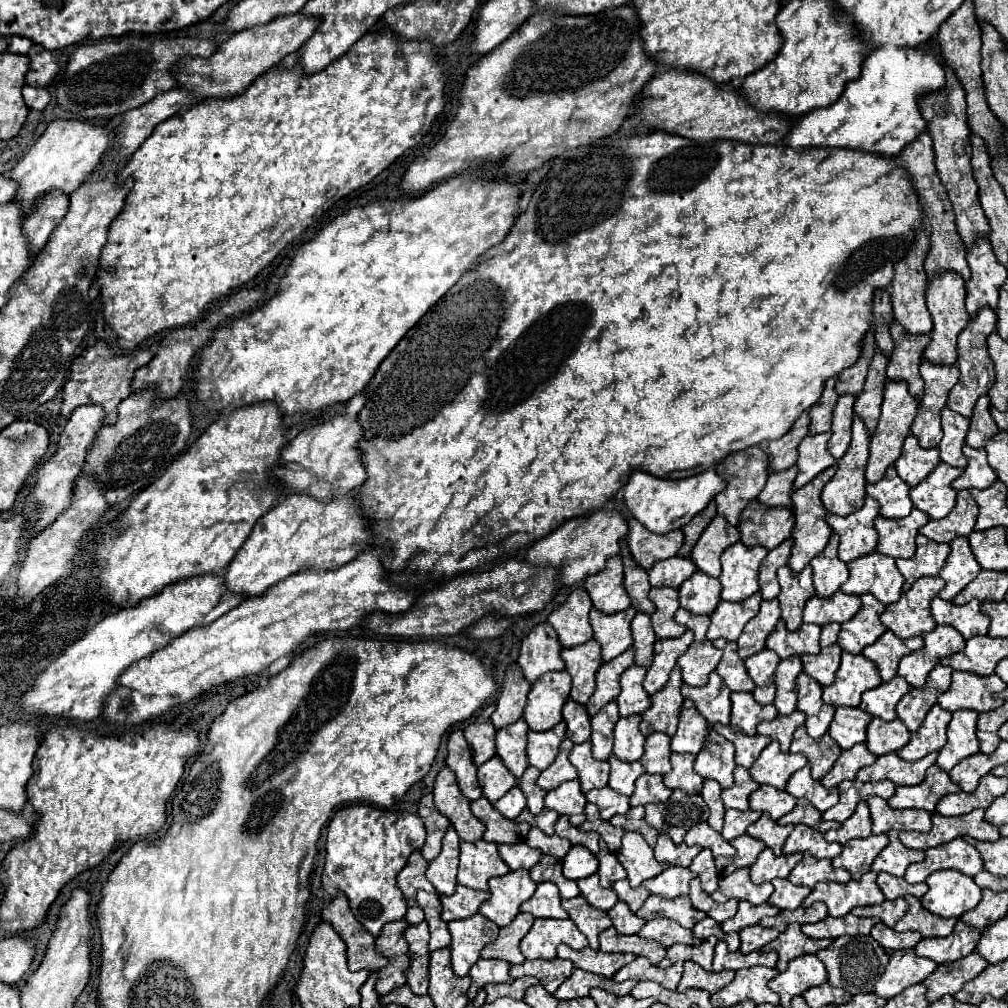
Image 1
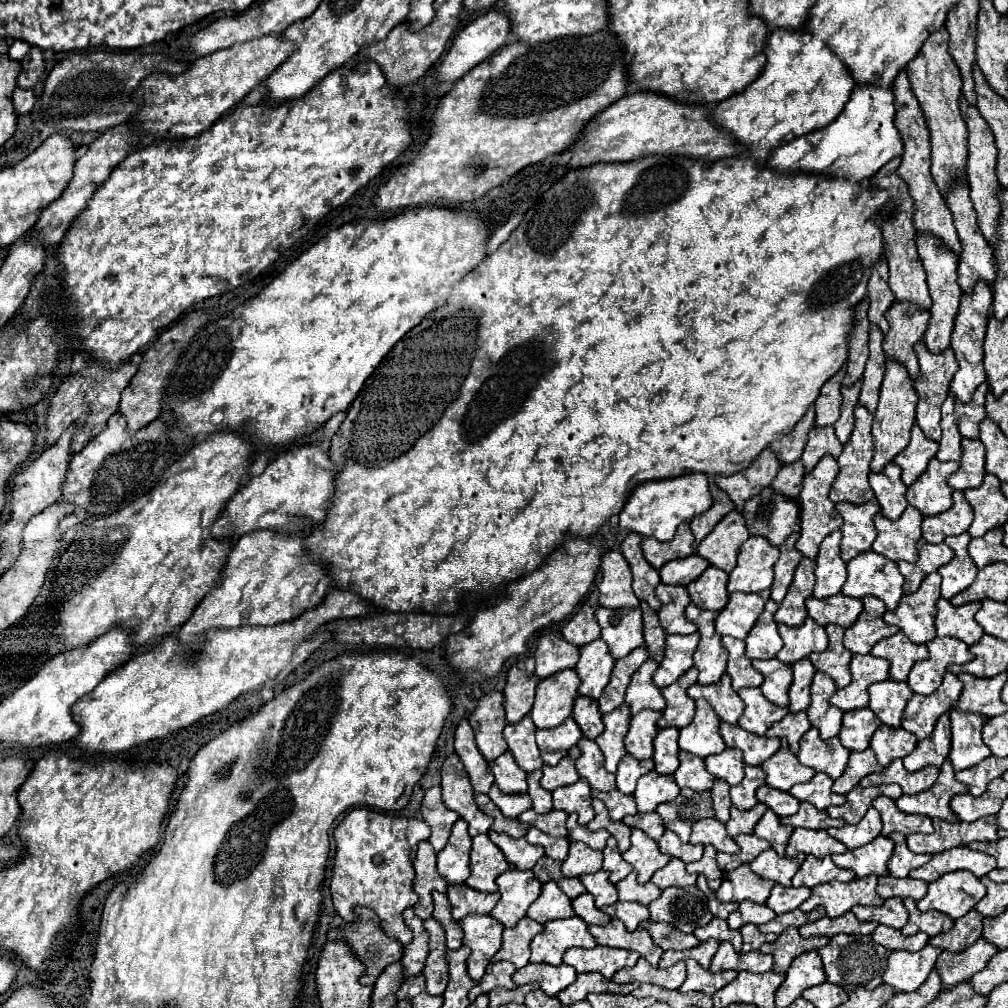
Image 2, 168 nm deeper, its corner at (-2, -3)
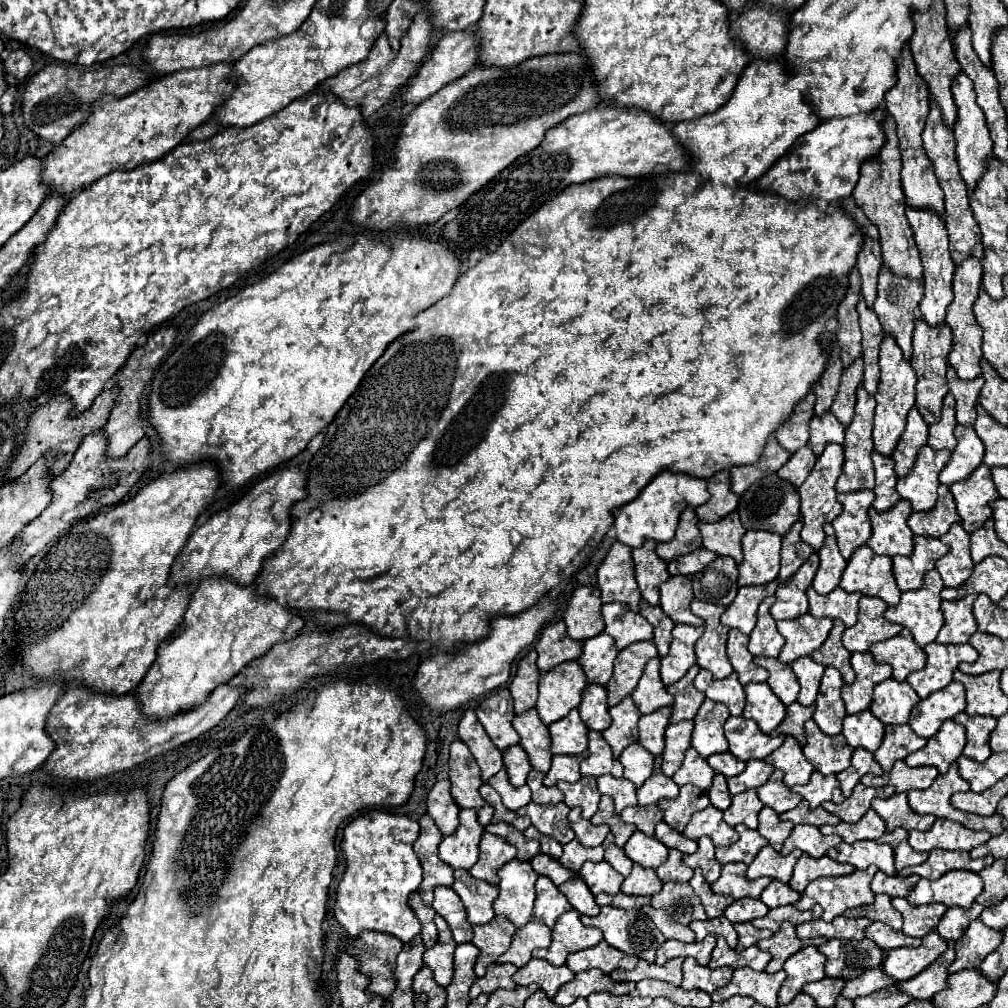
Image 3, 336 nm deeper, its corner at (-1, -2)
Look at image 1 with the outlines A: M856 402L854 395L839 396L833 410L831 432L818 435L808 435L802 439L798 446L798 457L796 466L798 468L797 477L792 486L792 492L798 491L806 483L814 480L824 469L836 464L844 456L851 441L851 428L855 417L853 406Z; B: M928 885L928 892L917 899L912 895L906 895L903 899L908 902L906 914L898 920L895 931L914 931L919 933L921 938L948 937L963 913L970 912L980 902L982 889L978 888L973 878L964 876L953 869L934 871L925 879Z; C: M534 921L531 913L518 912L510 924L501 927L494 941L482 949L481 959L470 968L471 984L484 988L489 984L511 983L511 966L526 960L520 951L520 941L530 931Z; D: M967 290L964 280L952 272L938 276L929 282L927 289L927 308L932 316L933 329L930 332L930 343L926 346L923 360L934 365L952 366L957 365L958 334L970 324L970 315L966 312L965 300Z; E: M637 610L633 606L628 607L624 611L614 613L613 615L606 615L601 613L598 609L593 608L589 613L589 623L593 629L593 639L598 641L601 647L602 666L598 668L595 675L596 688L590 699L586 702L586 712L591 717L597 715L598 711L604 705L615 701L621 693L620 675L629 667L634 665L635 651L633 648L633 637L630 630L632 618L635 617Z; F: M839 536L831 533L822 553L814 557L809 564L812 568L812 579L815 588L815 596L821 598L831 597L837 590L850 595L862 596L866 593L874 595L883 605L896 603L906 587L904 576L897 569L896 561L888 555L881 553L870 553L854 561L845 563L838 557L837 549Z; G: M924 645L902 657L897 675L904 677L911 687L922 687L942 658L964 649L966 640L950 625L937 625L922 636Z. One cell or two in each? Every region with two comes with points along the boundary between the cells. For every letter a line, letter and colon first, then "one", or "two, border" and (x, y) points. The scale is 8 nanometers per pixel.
A: two, border (831, 432), (826, 448), (836, 462)
B: two, border (920, 899), (919, 902), (927, 910), (942, 917), (954, 916), (956, 918)
C: two, border (481, 958), (503, 959), (510, 966)
D: one
E: two, border (632, 646), (628, 646), (611, 659), (602, 662)
F: two, border (847, 563), (848, 577), (839, 589)
G: one

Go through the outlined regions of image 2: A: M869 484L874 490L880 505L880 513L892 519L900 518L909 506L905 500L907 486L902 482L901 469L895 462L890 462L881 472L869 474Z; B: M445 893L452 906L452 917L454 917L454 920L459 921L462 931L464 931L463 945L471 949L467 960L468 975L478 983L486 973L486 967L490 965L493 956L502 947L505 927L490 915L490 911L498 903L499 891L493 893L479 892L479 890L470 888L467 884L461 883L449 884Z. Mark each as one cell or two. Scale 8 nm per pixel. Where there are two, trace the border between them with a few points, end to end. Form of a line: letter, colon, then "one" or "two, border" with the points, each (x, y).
A: one
B: two, border (489, 914), (471, 913), (459, 921)

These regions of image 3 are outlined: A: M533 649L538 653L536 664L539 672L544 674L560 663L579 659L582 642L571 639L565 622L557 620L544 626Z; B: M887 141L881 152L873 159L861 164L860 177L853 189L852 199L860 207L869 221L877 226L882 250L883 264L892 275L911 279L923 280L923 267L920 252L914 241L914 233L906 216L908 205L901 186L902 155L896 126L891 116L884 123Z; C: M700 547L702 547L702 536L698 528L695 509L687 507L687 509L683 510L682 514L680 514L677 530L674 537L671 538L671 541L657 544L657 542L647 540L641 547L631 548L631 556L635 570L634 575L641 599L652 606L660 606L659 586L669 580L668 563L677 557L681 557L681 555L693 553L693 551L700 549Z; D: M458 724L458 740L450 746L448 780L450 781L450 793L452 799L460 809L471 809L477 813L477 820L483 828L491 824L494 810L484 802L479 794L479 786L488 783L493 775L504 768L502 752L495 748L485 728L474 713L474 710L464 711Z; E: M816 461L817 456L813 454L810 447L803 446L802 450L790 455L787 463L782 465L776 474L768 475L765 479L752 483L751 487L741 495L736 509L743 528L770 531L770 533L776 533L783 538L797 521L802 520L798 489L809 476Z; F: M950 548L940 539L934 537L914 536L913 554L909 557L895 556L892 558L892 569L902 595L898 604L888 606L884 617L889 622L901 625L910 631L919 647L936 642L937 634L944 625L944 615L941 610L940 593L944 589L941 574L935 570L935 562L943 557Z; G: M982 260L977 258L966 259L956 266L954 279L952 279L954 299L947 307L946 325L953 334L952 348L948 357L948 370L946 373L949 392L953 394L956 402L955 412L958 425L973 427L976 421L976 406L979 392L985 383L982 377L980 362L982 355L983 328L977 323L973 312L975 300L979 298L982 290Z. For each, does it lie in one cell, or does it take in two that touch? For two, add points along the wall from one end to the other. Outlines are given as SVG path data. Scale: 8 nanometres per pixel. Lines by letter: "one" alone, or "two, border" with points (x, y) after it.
A: one
B: one
C: two, border (657, 544), (654, 552), (667, 564)
D: two, border (458, 740), (468, 748), (479, 769), (480, 779), (483, 782)
E: two, border (775, 474), (788, 480), (797, 489)
F: two, border (933, 567), (924, 575), (922, 584), (918, 588), (902, 592)
G: two, border (948, 367), (964, 380), (971, 380), (979, 375), (981, 376)

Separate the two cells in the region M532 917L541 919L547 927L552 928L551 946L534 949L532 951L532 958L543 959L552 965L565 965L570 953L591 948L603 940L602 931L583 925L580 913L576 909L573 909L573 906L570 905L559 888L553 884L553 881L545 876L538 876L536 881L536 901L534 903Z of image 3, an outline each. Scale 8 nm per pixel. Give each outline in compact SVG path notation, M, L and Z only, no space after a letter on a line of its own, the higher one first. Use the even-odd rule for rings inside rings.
M538 876L536 881L536 901L532 911L532 917L541 919L547 927L552 928L557 918L567 913L573 906L561 893L551 879Z
M570 909L560 915L552 927L551 946L534 949L532 958L543 959L556 966L565 965L570 953L591 948L602 940L602 931L583 925L580 913Z

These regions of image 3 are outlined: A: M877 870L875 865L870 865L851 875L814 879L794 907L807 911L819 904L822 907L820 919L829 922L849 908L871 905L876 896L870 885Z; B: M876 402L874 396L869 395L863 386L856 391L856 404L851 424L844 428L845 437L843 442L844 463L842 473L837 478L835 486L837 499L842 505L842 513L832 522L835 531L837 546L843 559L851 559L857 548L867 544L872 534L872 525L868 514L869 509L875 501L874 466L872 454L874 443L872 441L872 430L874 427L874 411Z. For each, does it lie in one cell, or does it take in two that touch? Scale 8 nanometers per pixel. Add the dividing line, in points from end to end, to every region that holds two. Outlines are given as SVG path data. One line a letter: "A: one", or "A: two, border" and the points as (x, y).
A: one
B: two, border (871, 490), (854, 492), (838, 493)

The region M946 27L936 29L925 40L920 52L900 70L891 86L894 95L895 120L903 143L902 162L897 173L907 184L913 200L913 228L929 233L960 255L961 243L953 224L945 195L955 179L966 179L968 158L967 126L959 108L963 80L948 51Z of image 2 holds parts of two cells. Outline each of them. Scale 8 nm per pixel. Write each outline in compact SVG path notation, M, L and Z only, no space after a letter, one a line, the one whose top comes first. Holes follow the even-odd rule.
M945 26L936 29L920 47L918 55L905 66L912 92L920 103L926 125L928 125L932 177L944 196L950 189L951 182L955 179L966 179L968 158L967 126L959 108L963 80L960 69L956 67L948 51L948 40L949 35Z
M907 69L900 70L895 83L891 86L894 95L895 120L894 125L898 129L903 143L902 162L897 168L897 173L907 184L908 191L913 200L913 228L917 233L929 233L937 236L937 239L948 247L950 251L960 255L961 243L953 224L952 213L946 205L944 195L939 190L931 173L931 147L928 125L924 119L920 103L912 92Z

